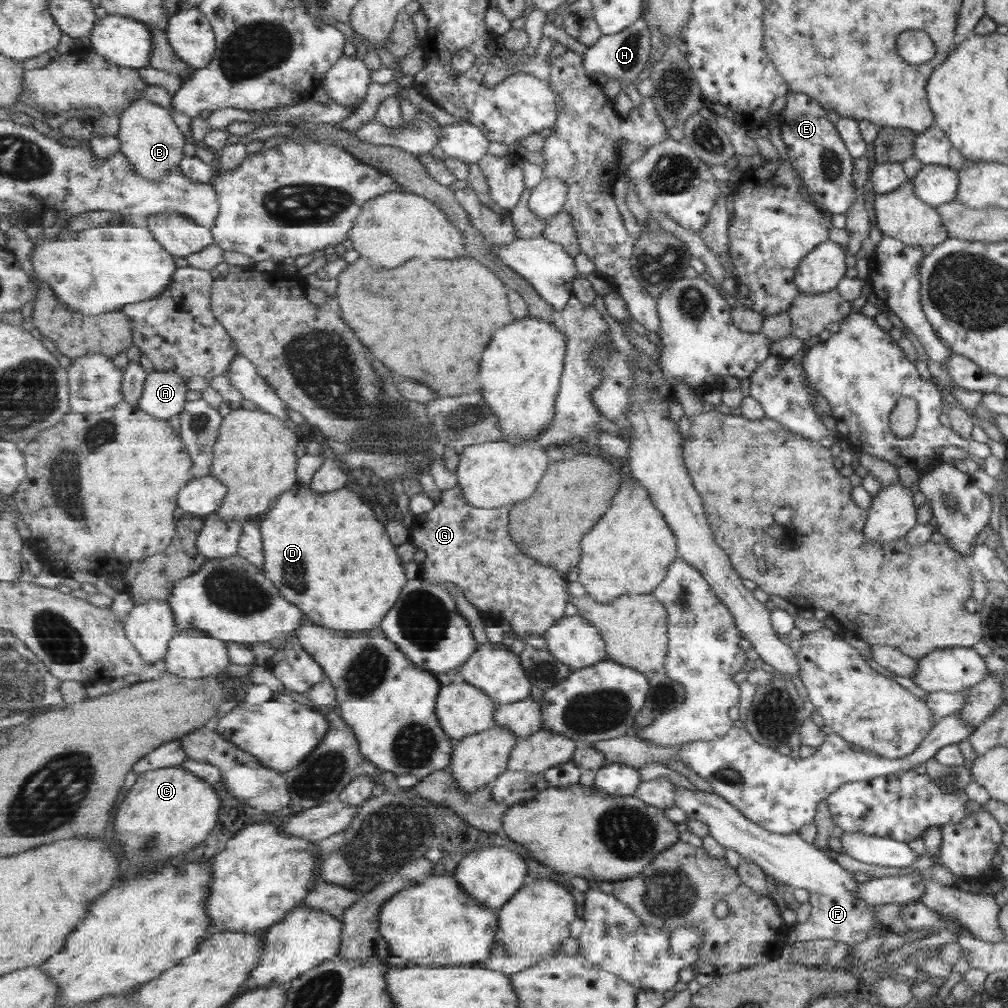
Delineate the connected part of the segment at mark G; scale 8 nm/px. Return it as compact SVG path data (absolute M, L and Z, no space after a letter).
M461 486L451 490L442 490L438 504L433 510L423 515L414 516L413 525L409 528L412 544L424 550L426 558L421 562L420 578L429 583L441 585L441 582L454 583L485 620L506 622L518 639L527 638L527 634L546 639L546 632L565 617L565 608L569 604L569 583L563 572L554 566L545 566L541 562L525 556L513 542L507 532L509 508L479 508L467 502Z

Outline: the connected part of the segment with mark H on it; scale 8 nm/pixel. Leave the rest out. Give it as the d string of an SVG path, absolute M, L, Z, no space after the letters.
M642 16L634 25L629 26L619 34L605 34L592 46L588 46L584 52L585 65L591 70L592 76L600 79L598 72L607 74L609 78L625 80L622 85L624 89L629 81L635 80L643 68L647 68L647 60L651 58L651 26L647 24L646 18Z

